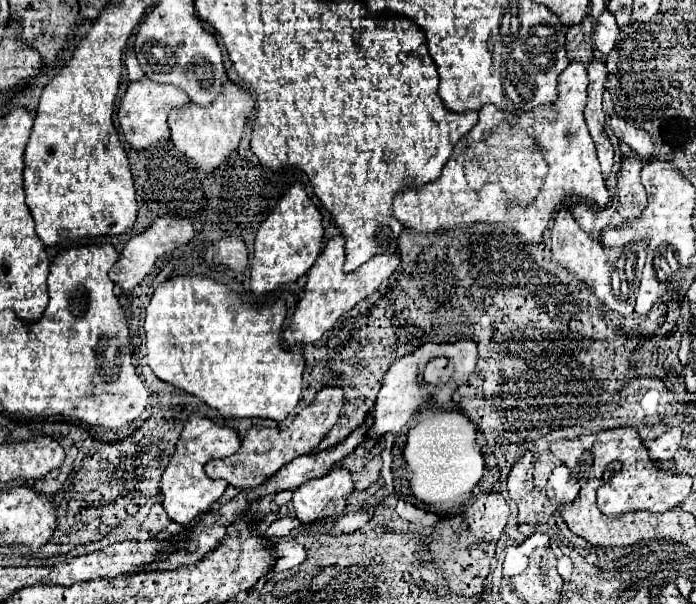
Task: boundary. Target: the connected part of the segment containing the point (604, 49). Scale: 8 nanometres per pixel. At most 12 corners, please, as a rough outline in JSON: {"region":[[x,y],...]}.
{"region":[[608,8],[596,20],[594,44],[602,54],[614,48],[618,24]]}

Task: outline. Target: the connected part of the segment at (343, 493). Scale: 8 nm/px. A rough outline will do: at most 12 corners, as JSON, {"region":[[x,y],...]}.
{"region":[[346,468],[294,490],[300,522],[342,514],[354,490]]}

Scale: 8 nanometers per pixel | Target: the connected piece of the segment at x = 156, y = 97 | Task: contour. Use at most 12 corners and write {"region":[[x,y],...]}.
{"region":[[130,82],[118,122],[134,154],[168,142],[168,112],[188,104],[176,86]]}

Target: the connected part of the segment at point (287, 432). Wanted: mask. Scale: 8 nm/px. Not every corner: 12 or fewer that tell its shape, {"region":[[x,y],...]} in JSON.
{"region":[[322,388],[284,428],[250,428],[206,474],[260,486],[316,450],[338,422],[340,388]]}

